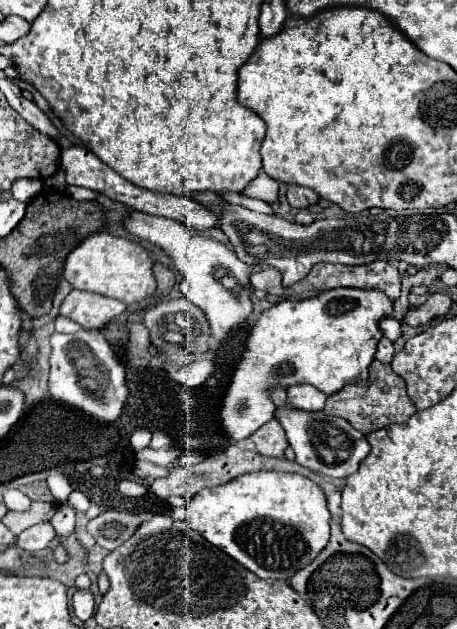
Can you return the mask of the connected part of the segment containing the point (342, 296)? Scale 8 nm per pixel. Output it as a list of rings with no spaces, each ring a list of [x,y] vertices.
[[[326,290],[314,298],[306,300],[282,300],[270,310],[262,312],[258,322],[252,326],[252,332],[246,342],[246,352],[232,372],[232,380],[218,404],[218,420],[224,436],[236,444],[246,440],[258,428],[272,420],[274,410],[268,410],[268,386],[294,386],[294,384],[312,384],[322,388],[326,396],[336,394],[350,382],[366,380],[368,366],[374,360],[376,344],[382,338],[378,320],[392,314],[392,300],[380,290]]]

